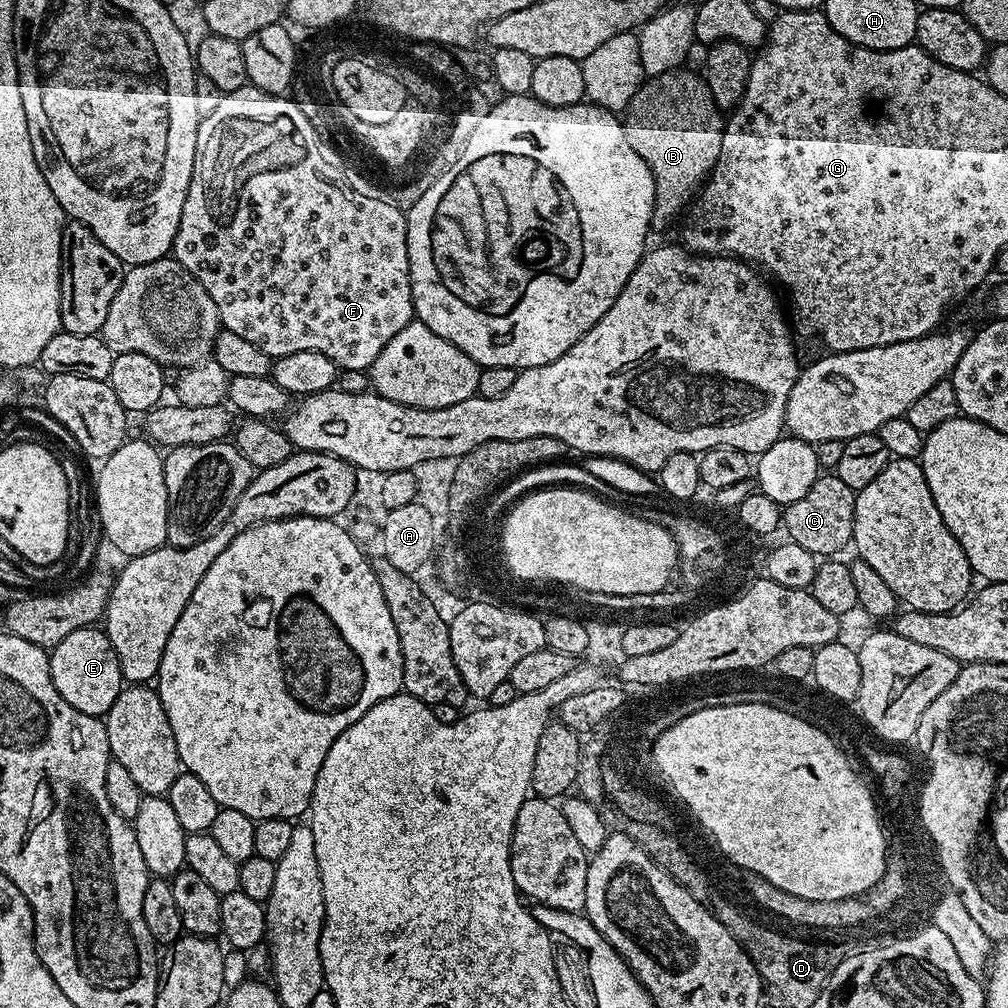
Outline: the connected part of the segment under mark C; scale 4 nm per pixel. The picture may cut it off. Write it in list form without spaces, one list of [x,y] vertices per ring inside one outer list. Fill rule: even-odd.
[[[821,474],[803,498],[783,509],[782,528],[788,531],[787,539],[802,546],[802,550],[810,550],[817,558],[832,558],[852,544],[855,509],[856,493],[852,488],[835,474]]]

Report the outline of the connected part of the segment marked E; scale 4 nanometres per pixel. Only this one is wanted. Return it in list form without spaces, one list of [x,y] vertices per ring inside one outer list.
[[[96,626],[79,628],[66,634],[66,638],[62,638],[62,642],[51,649],[48,661],[58,694],[62,694],[62,698],[66,698],[74,710],[82,710],[82,714],[103,717],[110,706],[114,706],[125,683],[118,666],[118,654],[114,654],[114,646],[110,646],[107,632]]]

